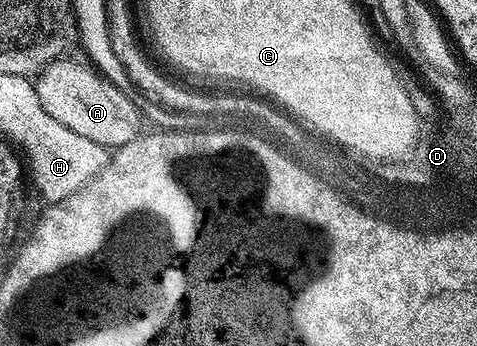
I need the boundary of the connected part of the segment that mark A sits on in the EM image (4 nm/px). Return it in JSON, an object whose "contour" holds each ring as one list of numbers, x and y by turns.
{"contour":[[65,56,51,62,35,75,34,85,38,100,42,100,42,108,46,108,58,124,66,124,70,132,78,132,78,136,86,136,86,140,94,140,94,144,105,148,125,146,137,138,142,130,140,109,91,65,83,61,71,62,70,58]]}

